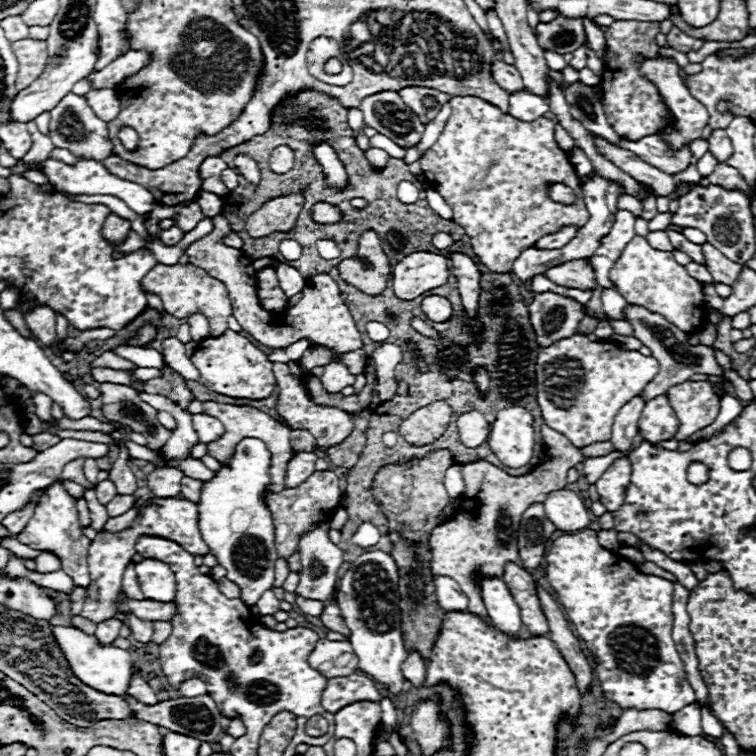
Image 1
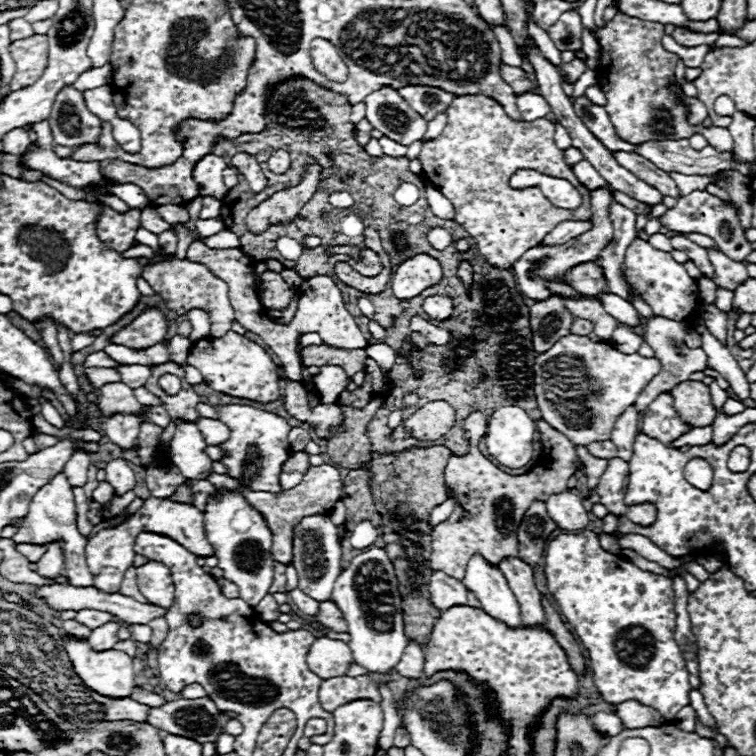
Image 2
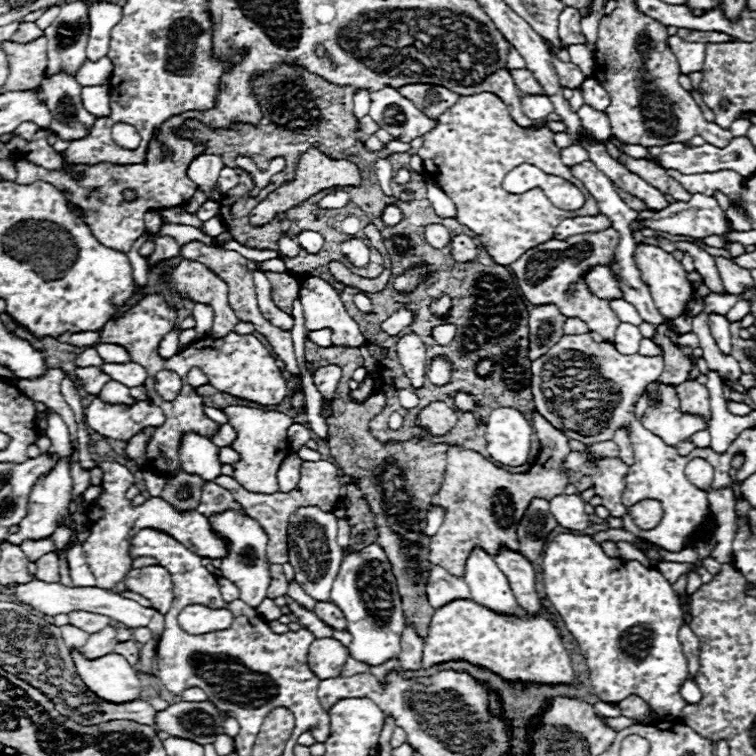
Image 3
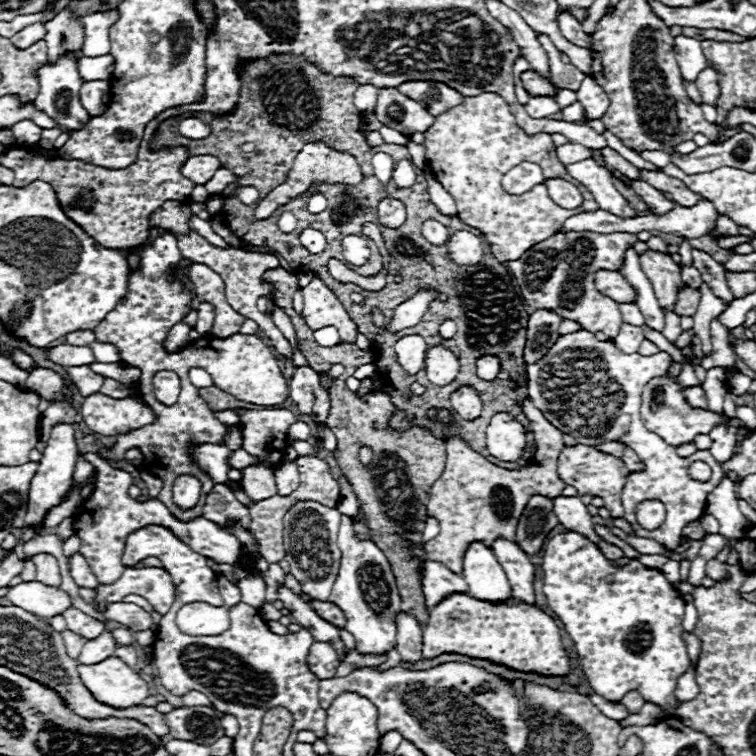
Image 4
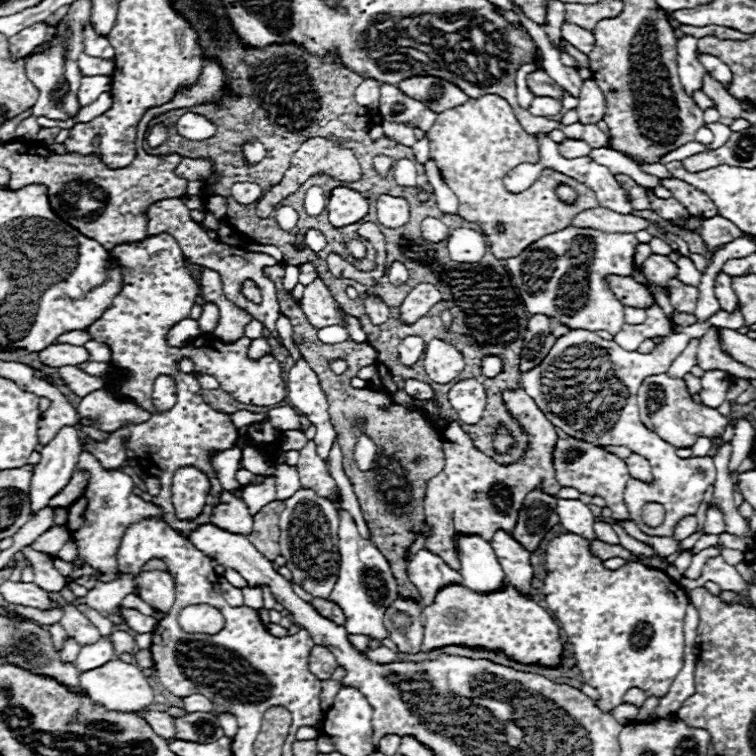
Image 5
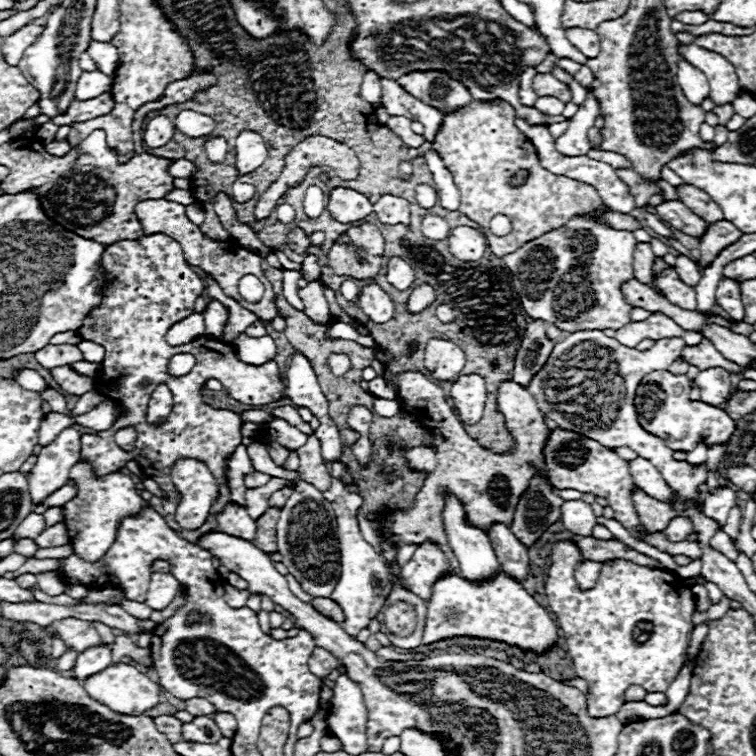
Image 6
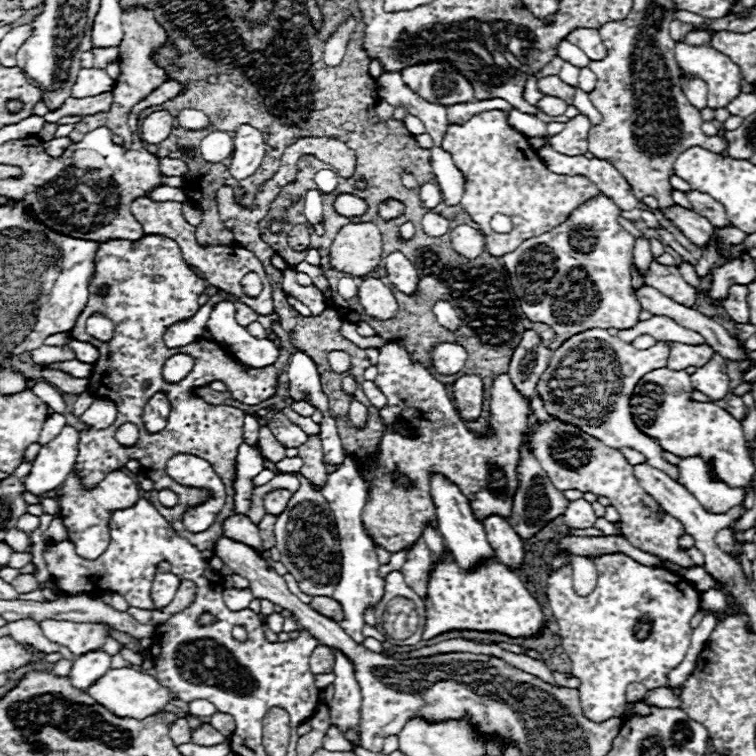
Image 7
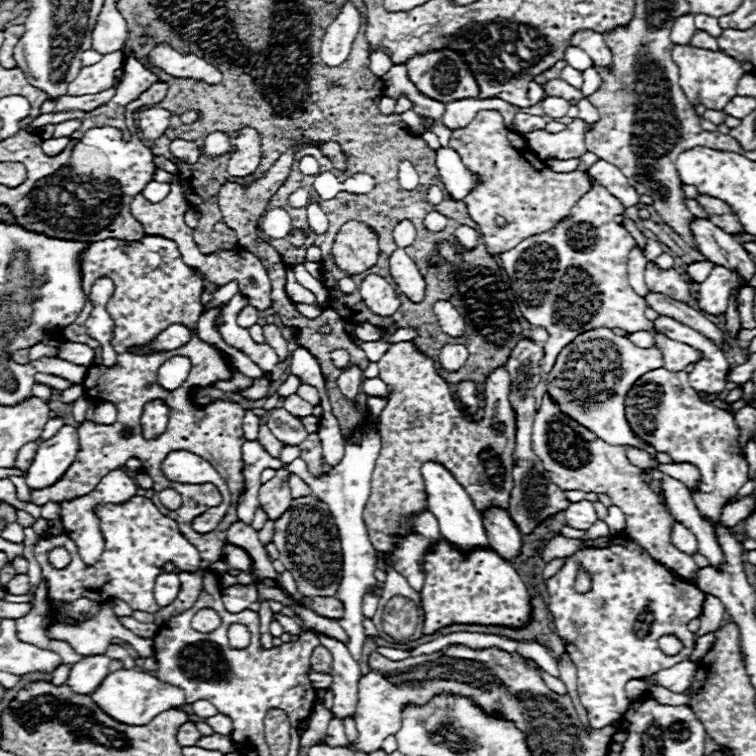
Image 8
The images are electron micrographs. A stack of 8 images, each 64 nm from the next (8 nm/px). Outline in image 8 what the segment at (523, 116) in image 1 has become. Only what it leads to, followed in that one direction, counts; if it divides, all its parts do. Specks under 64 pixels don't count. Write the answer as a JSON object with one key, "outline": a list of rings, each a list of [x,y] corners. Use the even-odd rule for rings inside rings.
{"outline":[[[548,96],[542,100],[542,108],[544,112],[550,116],[550,118],[562,118],[568,114],[568,108],[570,108],[570,102],[564,100],[564,98],[554,98],[554,96]]]}

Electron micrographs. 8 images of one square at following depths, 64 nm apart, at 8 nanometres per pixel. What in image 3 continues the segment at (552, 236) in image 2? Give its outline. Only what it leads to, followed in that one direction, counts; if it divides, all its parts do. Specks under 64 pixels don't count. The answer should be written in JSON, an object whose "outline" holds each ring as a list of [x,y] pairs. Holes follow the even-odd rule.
{"outline":[[[596,214],[596,216],[576,216],[576,218],[566,218],[560,222],[560,226],[554,232],[554,238],[568,238],[574,234],[584,234],[584,232],[600,232],[600,230],[608,230],[612,228],[612,222],[608,216],[604,214]]]}

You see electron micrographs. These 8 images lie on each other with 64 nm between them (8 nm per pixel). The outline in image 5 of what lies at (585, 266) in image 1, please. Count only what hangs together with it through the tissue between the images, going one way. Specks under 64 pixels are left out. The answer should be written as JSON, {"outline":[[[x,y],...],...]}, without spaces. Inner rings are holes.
{"outline":[[[610,276],[608,282],[612,284],[612,290],[616,292],[618,300],[624,306],[648,308],[648,306],[654,304],[654,298],[648,292],[648,288],[642,286],[642,284],[638,284],[634,278],[628,278],[628,276]]]}

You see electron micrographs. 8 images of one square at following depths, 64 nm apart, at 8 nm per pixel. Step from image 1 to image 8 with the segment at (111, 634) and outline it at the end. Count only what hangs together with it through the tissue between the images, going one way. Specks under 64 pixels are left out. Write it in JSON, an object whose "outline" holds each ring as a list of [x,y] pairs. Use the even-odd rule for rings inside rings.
{"outline":[[[84,656],[80,662],[72,664],[66,684],[76,694],[92,694],[108,676],[108,664],[108,656]]]}

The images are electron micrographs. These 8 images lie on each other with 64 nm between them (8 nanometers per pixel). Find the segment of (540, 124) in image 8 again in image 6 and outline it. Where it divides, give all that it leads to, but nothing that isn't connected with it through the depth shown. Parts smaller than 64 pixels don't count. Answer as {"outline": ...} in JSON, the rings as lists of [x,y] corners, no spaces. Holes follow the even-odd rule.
{"outline":[[[520,116],[514,118],[514,124],[520,128],[520,132],[524,132],[524,134],[532,140],[532,144],[534,144],[536,150],[538,150],[540,162],[542,162],[542,166],[544,166],[546,170],[550,170],[552,174],[558,174],[558,176],[568,176],[568,178],[576,178],[576,180],[586,182],[586,184],[594,184],[594,188],[598,190],[602,202],[606,202],[606,206],[610,206],[610,208],[616,210],[616,212],[630,212],[630,210],[636,208],[634,198],[630,196],[628,186],[618,178],[616,170],[614,170],[610,164],[604,164],[604,162],[600,162],[600,160],[592,160],[592,158],[588,158],[588,156],[564,156],[564,154],[560,154],[560,152],[554,148],[554,138],[550,136],[550,132],[548,132],[546,126],[534,126],[534,124],[530,124],[528,120],[524,120],[524,118],[520,118]]]}

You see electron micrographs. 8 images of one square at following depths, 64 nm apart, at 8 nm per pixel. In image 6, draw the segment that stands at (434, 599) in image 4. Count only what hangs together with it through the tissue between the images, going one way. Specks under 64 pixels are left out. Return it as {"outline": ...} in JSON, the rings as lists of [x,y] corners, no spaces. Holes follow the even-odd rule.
{"outline":[[[430,540],[422,542],[414,556],[410,558],[410,562],[406,562],[400,572],[402,572],[402,578],[406,582],[406,586],[418,594],[424,602],[430,600],[430,594],[432,594],[432,584],[436,582],[436,578],[444,572],[452,570],[444,552],[440,550],[438,544],[432,544]]]}

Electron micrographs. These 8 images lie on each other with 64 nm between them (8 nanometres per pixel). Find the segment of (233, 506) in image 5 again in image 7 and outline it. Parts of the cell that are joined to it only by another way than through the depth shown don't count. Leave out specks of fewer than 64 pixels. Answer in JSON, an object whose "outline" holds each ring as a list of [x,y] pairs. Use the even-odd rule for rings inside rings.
{"outline":[[[234,514],[230,516],[226,522],[224,522],[224,536],[236,540],[236,542],[242,542],[250,548],[254,548],[256,552],[262,554],[262,558],[268,558],[268,552],[262,550],[262,540],[260,540],[260,530],[256,524],[250,522],[248,516],[240,516],[240,514]]]}

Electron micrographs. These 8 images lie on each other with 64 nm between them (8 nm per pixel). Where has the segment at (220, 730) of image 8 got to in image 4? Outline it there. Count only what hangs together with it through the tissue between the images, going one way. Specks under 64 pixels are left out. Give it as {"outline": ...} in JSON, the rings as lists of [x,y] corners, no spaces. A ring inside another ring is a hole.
{"outline":[[[224,714],[224,716],[220,718],[220,724],[222,724],[222,728],[224,728],[226,736],[234,738],[234,736],[238,734],[238,722],[236,722],[236,718],[234,718],[234,716],[230,716],[230,714]]]}

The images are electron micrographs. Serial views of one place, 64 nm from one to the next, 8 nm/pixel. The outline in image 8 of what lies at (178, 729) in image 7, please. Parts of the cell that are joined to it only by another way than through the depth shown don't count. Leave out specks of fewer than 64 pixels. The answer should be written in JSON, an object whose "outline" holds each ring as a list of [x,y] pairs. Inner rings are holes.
{"outline":[[[192,722],[184,724],[178,732],[178,744],[180,746],[194,746],[200,738],[202,738],[202,734],[196,730],[196,726]]]}

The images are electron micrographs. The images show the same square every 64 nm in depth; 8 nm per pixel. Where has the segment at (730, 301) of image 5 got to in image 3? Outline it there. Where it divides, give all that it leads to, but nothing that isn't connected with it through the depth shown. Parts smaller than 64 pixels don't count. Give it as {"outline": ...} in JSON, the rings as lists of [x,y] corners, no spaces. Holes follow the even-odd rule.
{"outline":[[[676,242],[676,246],[678,246],[678,250],[684,250],[684,252],[688,252],[688,254],[694,258],[694,266],[696,266],[698,274],[702,276],[704,284],[706,284],[712,292],[716,292],[716,294],[726,294],[726,290],[724,290],[724,286],[722,286],[722,278],[720,278],[718,268],[716,268],[716,262],[714,262],[714,258],[712,258],[708,252],[704,252],[702,248],[698,248],[698,246],[692,244],[692,242]]]}

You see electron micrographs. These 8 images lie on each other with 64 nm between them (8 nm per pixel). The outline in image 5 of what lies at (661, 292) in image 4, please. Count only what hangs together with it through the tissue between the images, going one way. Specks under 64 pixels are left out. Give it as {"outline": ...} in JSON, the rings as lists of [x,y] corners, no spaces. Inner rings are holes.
{"outline":[[[652,254],[646,264],[644,264],[644,272],[646,272],[646,278],[664,286],[666,288],[666,280],[676,276],[678,274],[678,268],[674,262],[668,260],[668,256],[658,256],[658,254]]]}

